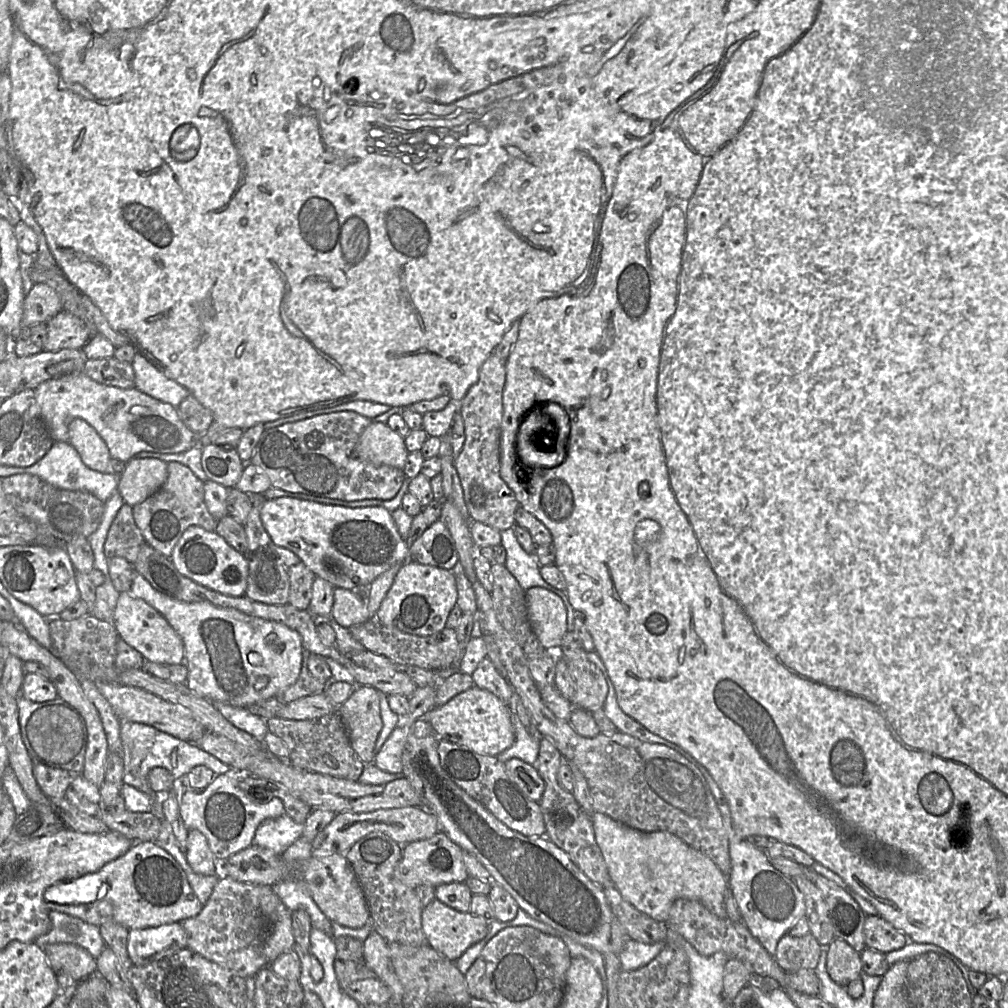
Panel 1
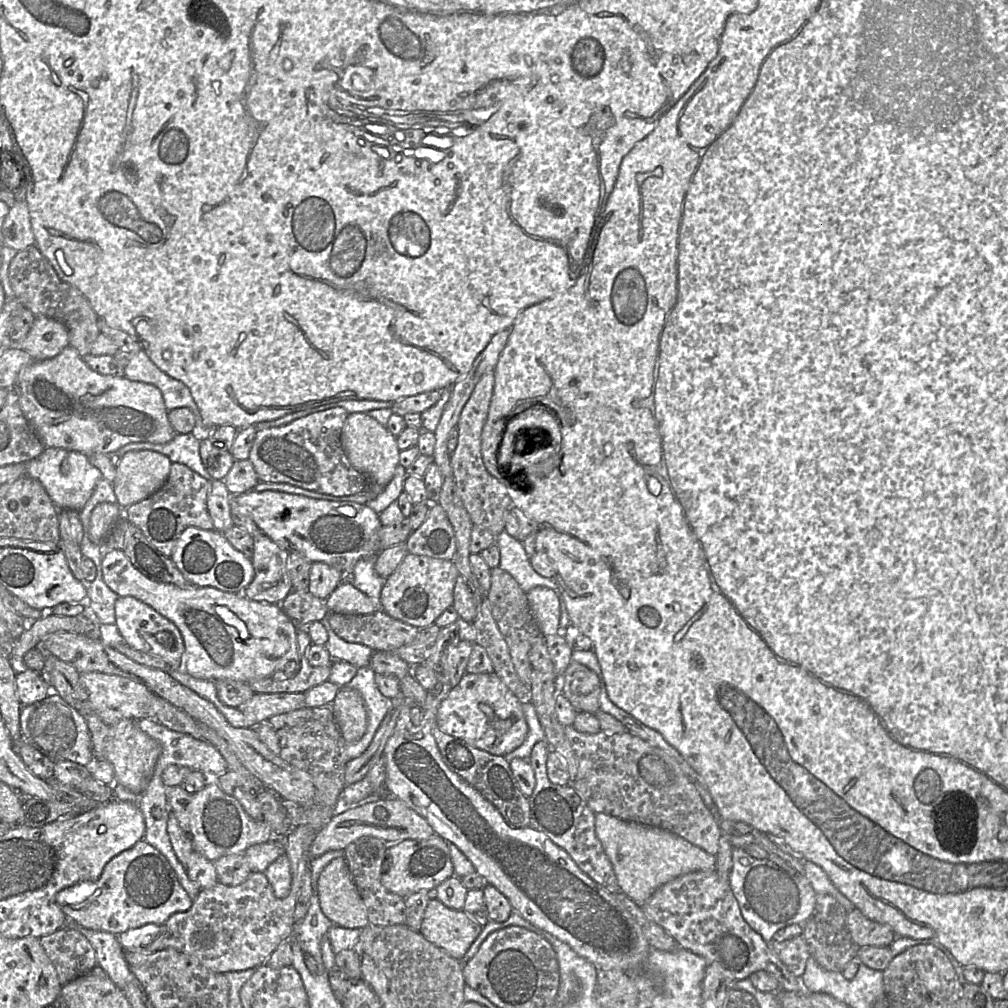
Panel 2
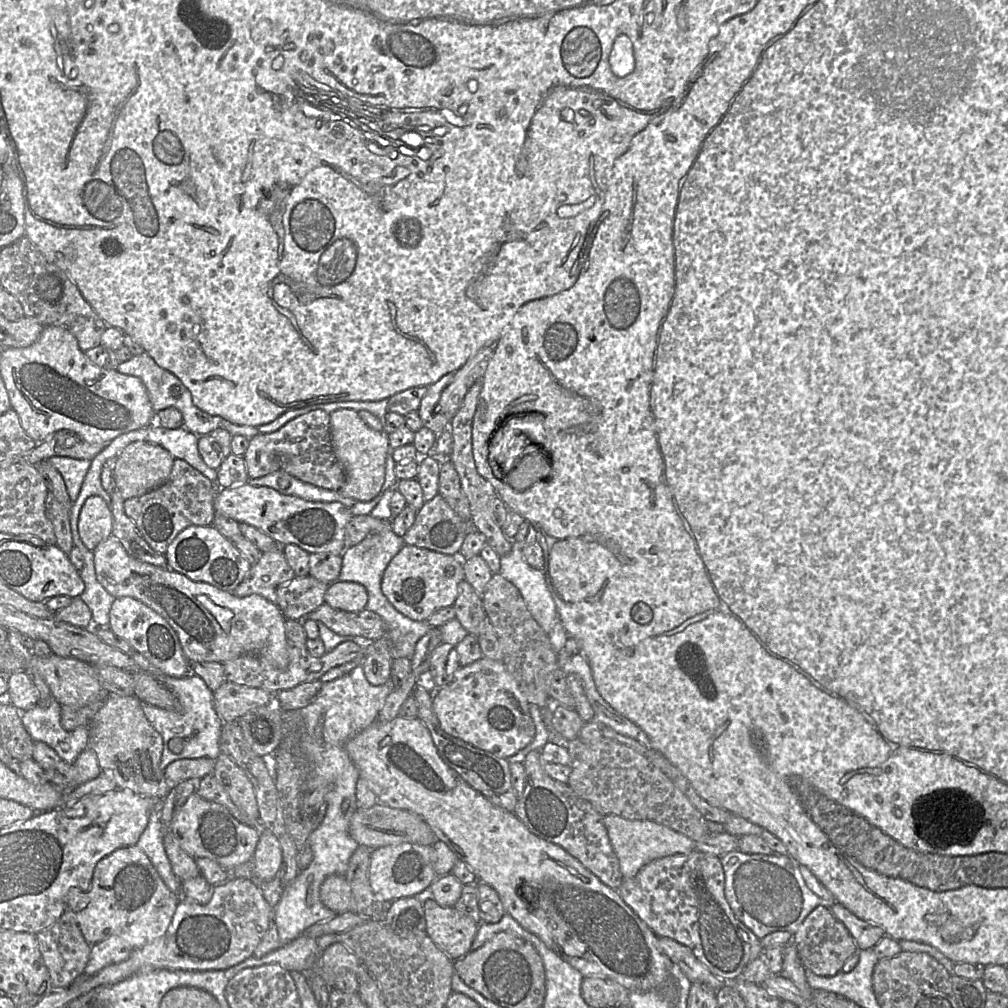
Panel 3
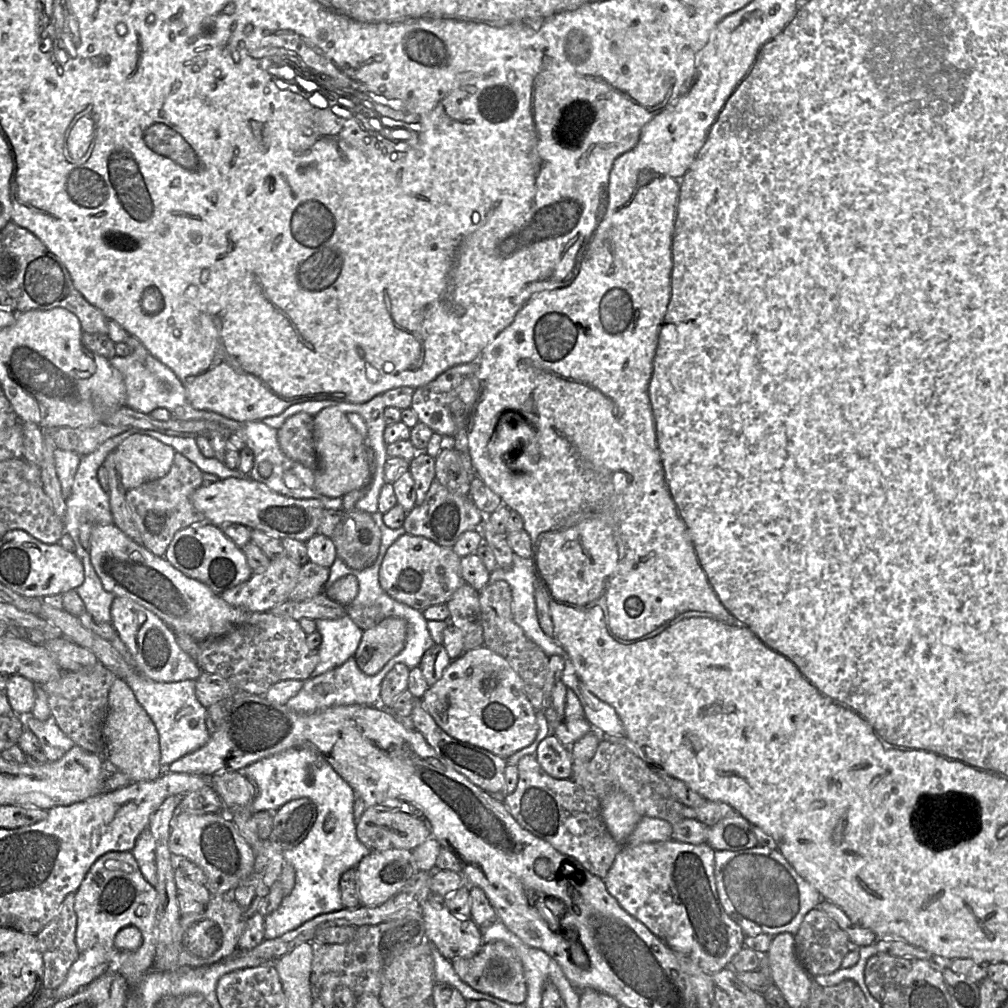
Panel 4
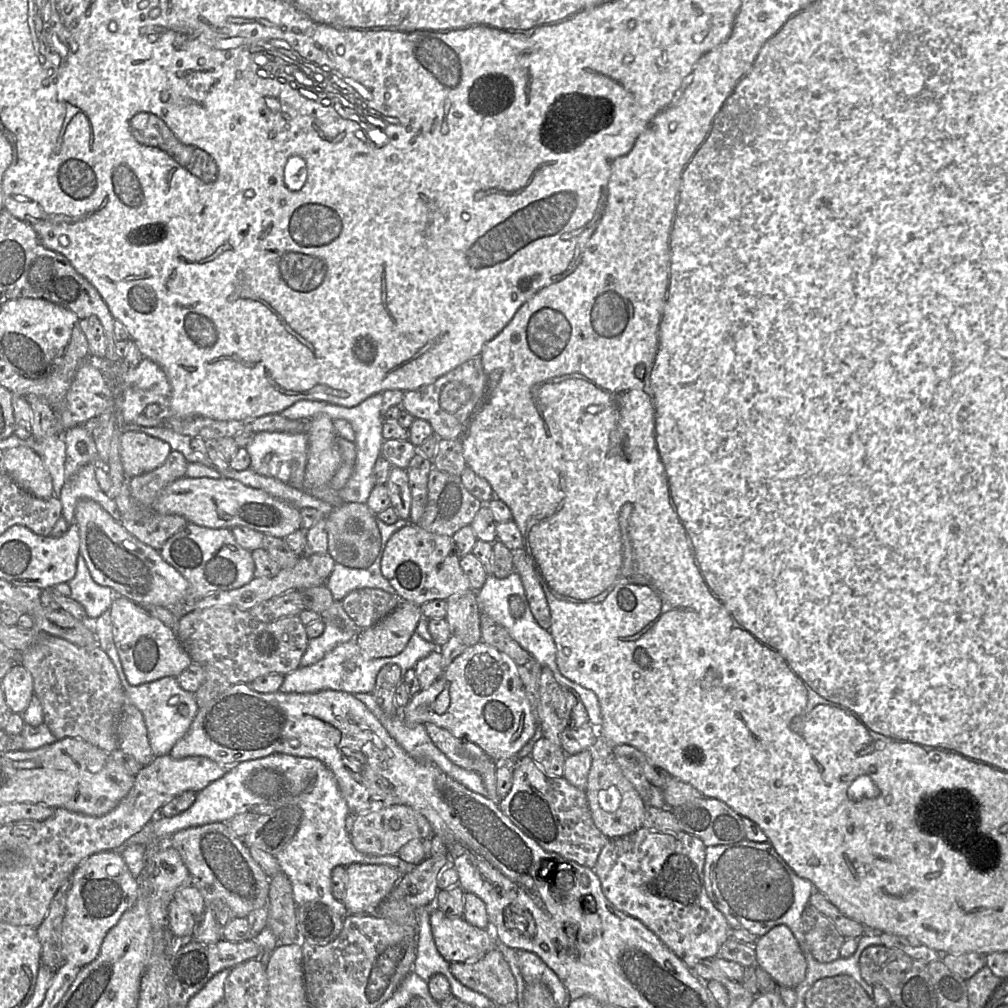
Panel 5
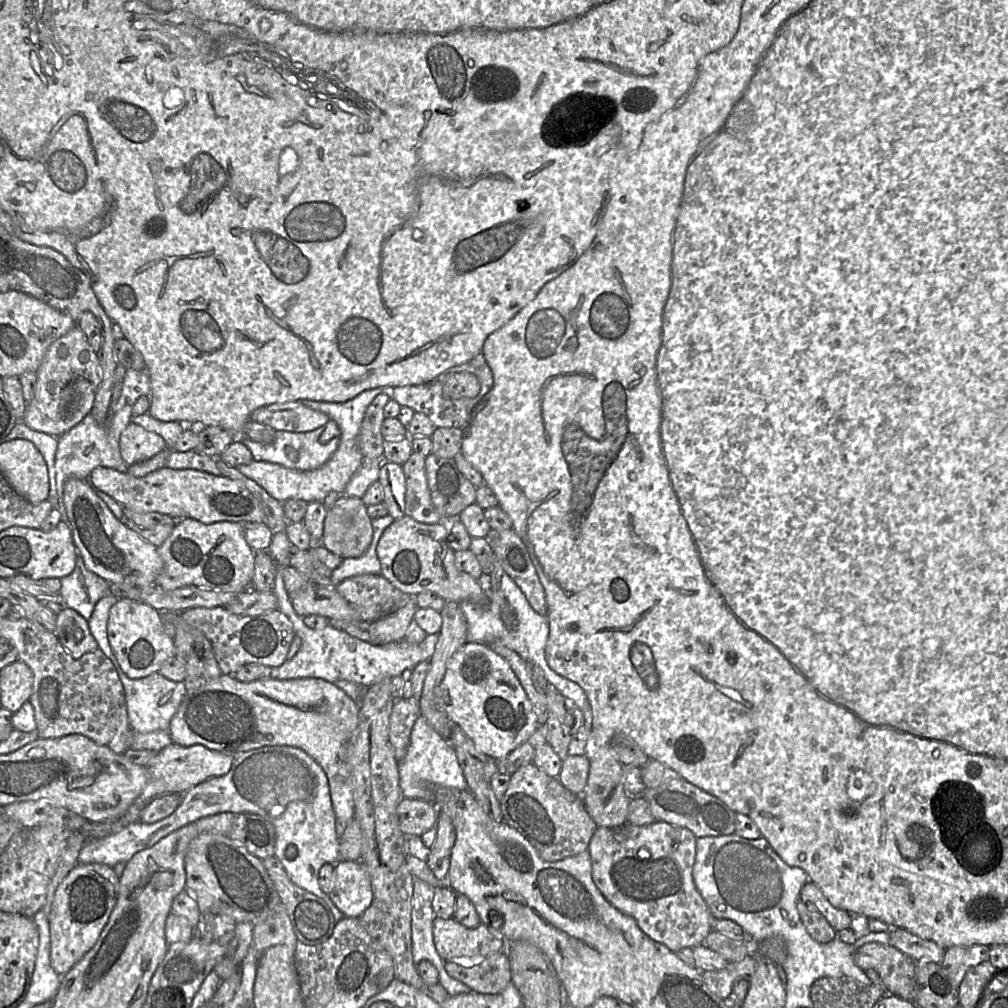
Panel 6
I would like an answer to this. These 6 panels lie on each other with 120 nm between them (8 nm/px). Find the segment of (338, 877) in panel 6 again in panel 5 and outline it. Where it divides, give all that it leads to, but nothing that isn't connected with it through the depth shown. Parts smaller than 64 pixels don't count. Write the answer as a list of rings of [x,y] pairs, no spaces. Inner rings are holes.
[[[354,863],[346,867],[346,894],[342,902],[348,914],[371,914],[393,890],[402,874],[381,864]]]

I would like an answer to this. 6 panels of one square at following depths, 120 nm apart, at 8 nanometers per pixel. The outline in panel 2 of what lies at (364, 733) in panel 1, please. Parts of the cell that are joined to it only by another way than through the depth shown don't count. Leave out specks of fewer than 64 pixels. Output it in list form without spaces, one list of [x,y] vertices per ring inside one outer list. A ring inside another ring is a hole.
[[[341,687],[331,708],[345,741],[355,743],[360,740],[368,722],[368,714],[361,694],[350,687]]]

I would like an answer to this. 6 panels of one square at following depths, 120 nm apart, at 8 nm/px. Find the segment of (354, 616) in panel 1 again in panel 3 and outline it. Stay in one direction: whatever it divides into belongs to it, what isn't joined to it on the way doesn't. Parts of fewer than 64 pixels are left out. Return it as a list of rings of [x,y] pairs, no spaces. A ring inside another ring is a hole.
[[[335,581],[331,583],[324,595],[329,606],[348,612],[364,610],[368,602],[366,588],[353,581]]]

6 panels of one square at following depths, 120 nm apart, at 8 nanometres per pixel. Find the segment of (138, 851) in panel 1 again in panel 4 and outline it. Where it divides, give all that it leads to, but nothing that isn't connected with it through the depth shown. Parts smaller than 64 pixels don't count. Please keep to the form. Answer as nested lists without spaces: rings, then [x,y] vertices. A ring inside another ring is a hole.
[[[110,851],[100,856],[91,865],[75,892],[77,948],[80,953],[93,947],[105,951],[110,961],[110,970],[120,973],[128,983],[128,1000],[141,979],[153,968],[158,905],[157,890],[142,875],[131,851]],[[127,926],[135,926],[140,930],[142,944],[135,950],[123,951],[115,947],[114,939]]]

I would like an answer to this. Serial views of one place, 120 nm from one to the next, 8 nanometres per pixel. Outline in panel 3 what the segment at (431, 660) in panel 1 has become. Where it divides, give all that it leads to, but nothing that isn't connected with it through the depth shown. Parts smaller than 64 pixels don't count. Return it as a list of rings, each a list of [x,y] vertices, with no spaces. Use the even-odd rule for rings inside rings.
[[[325,602],[299,621],[305,619],[321,621],[339,635],[361,636],[368,640],[380,639],[387,633],[386,622],[378,614],[366,609],[358,612],[339,610]]]

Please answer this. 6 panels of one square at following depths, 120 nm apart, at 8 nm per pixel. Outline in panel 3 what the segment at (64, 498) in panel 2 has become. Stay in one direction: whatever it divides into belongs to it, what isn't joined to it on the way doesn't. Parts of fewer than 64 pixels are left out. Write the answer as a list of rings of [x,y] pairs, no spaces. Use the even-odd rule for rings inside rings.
[[[53,456],[48,461],[61,474],[69,498],[74,502],[80,493],[91,460]]]

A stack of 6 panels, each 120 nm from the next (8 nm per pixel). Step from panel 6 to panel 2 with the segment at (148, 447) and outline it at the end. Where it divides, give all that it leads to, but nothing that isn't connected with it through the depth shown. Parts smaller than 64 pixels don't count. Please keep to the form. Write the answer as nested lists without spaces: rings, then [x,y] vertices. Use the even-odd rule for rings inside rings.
[[[127,452],[116,467],[112,482],[117,504],[128,508],[160,490],[169,477],[171,464],[171,460],[159,452]]]

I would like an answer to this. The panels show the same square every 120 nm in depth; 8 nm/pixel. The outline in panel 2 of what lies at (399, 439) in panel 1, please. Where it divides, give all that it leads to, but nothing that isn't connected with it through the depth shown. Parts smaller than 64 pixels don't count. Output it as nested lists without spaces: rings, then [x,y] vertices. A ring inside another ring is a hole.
[[[367,412],[349,413],[341,432],[341,444],[351,465],[364,474],[371,485],[365,491],[374,499],[393,478],[399,464],[400,449],[395,435]]]

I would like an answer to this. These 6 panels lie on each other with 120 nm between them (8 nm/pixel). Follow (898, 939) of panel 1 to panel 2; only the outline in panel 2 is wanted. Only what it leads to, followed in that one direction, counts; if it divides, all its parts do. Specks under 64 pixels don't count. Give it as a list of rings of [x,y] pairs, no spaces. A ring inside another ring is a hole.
[[[858,909],[848,913],[847,930],[859,948],[890,947],[897,938],[889,926],[867,918]]]

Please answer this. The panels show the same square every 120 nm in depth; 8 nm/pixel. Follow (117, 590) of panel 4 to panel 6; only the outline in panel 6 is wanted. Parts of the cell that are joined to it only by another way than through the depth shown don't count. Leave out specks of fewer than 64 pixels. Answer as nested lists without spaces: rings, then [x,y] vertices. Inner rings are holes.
[[[69,478],[64,484],[63,502],[74,544],[86,568],[110,584],[124,583],[139,589],[151,588],[163,570],[157,547],[118,520],[97,495],[89,479]]]

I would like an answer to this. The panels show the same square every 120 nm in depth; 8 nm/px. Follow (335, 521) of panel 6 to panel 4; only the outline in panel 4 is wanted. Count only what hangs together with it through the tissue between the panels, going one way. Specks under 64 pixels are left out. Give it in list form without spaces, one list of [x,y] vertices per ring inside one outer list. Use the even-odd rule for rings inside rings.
[[[356,508],[343,510],[330,538],[337,557],[356,570],[370,567],[379,554],[381,531],[370,513]]]

